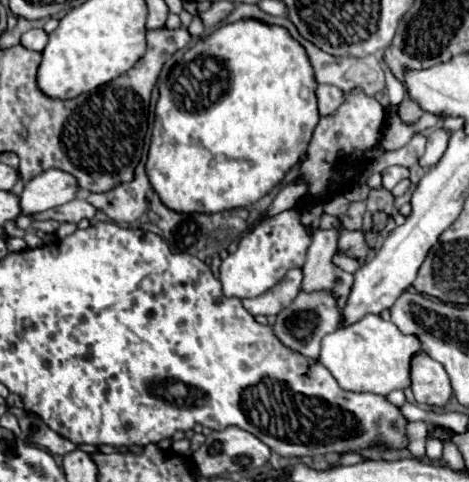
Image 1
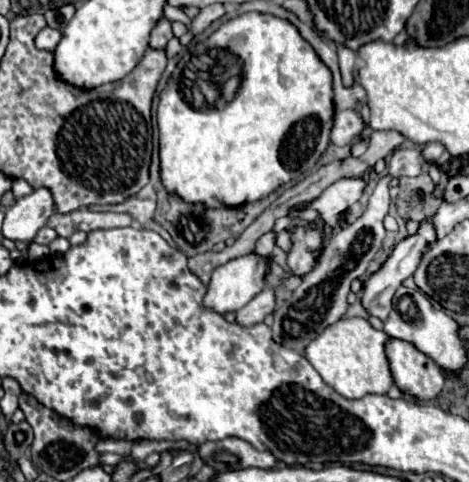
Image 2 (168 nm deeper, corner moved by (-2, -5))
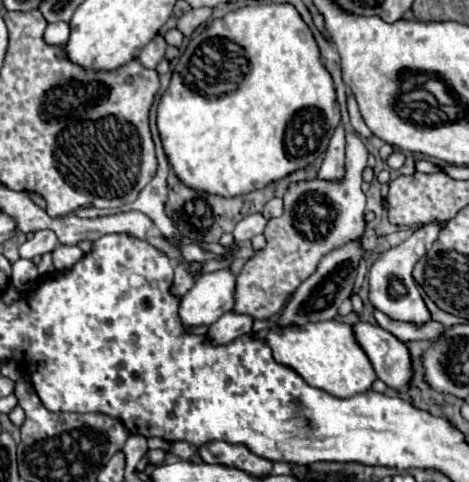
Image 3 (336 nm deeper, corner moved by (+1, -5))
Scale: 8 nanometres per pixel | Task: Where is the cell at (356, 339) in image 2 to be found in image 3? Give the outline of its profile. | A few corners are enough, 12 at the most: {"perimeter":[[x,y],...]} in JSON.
{"perimeter":[[272,324],[274,360],[338,398],[376,372],[348,324]]}

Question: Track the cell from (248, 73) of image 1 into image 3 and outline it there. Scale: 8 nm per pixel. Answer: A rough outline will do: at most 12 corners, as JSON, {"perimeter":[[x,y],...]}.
{"perimeter":[[292,4],[190,40],[156,122],[230,198],[324,154],[340,106]]}

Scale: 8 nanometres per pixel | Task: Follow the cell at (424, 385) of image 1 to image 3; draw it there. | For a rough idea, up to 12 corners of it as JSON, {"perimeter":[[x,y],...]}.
{"perimeter":[[370,322],[352,332],[376,376],[406,392],[408,348]]}

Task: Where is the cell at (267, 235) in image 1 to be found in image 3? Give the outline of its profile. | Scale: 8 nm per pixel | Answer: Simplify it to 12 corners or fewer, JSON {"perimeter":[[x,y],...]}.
{"perimeter":[[230,270],[198,276],[180,298],[182,326],[210,326],[234,306]]}

